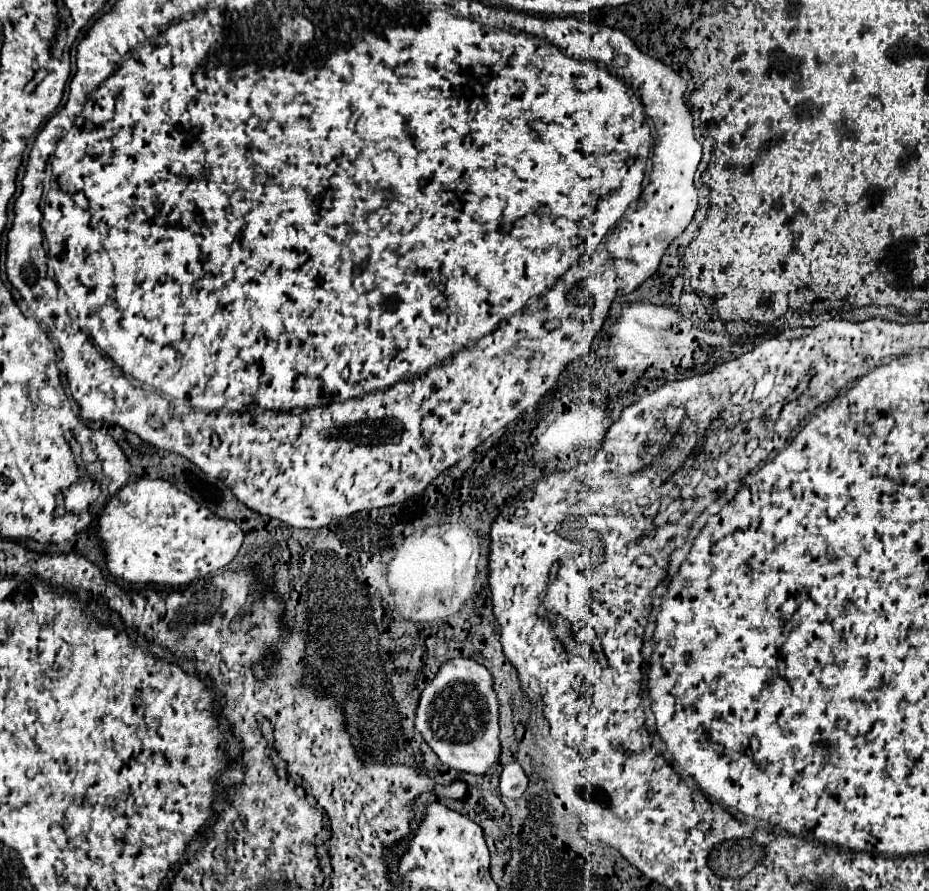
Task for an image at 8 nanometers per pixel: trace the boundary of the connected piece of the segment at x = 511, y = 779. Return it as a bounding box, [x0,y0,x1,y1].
[500,763,528,799]

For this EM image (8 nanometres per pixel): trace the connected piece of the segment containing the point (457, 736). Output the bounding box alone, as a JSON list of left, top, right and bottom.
[416,659,500,775]

